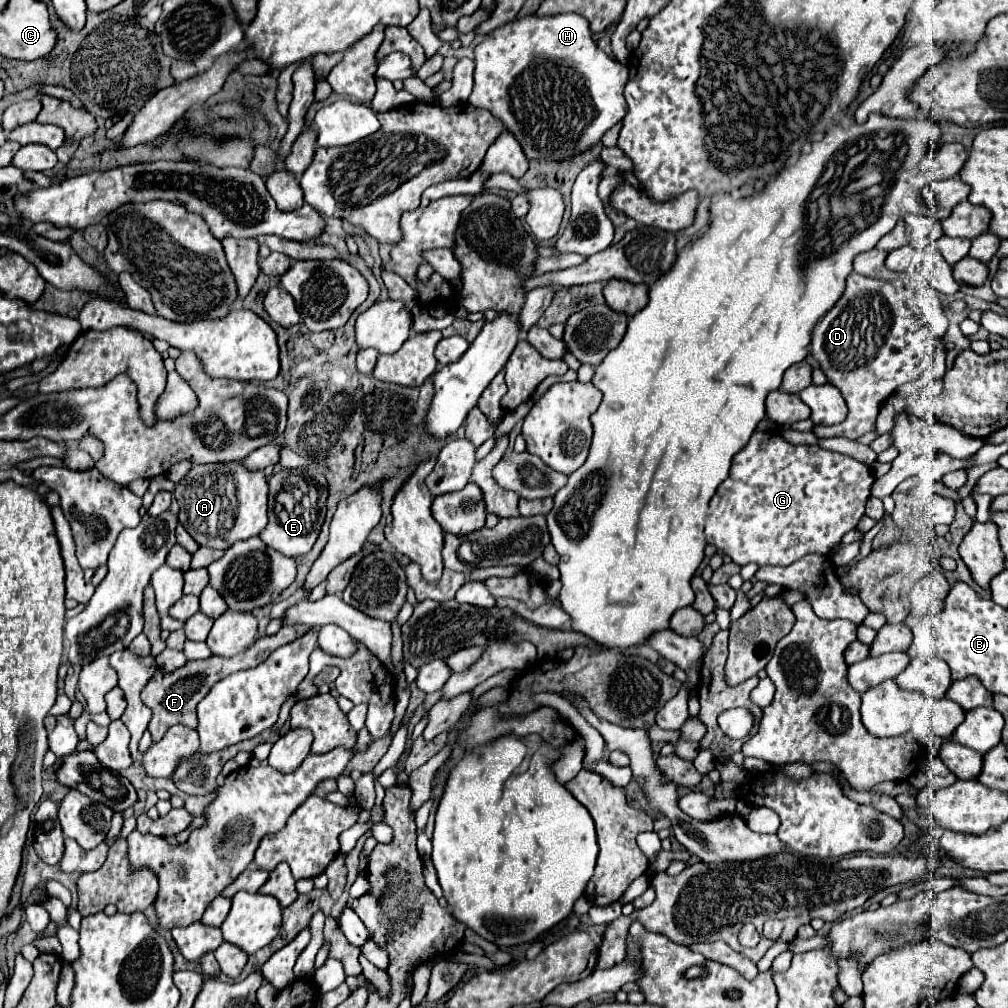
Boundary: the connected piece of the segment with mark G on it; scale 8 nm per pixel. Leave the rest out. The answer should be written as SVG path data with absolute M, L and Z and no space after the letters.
M756 430L748 446L732 460L730 476L720 484L710 500L706 522L706 540L728 554L734 564L744 566L756 562L760 566L788 566L804 554L830 554L840 544L842 536L856 528L864 516L866 502L872 494L874 476L870 466L852 456L824 450L820 446L798 446L784 440L776 432Z

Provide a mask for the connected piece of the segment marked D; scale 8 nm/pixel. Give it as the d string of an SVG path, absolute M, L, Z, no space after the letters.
M852 272L846 294L842 294L832 312L816 324L810 344L812 354L820 362L828 382L842 392L848 404L844 422L812 428L818 438L844 436L854 440L872 432L884 400L892 396L900 384L918 376L916 366L934 344L926 326L928 314L924 306L932 304L934 296L940 300L937 291L922 283L912 290L912 286L906 288L900 280L876 280Z

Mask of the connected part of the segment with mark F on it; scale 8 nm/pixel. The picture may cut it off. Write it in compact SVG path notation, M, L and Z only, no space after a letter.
M286 626L280 628L278 634L274 636L262 636L258 638L258 642L248 648L244 654L236 654L232 658L220 658L220 656L212 656L208 660L196 660L196 662L188 662L184 668L178 668L176 672L166 672L166 670L158 670L156 678L152 678L152 682L148 682L148 686L144 688L144 704L152 708L154 716L152 722L148 726L148 730L152 732L152 740L158 742L166 730L174 724L184 724L188 728L196 728L196 704L208 694L208 690L220 680L226 678L228 674L234 674L238 670L246 670L246 668L254 668L260 662L264 662L276 648L280 648L284 642L294 642L296 638L304 636L310 628L308 626Z

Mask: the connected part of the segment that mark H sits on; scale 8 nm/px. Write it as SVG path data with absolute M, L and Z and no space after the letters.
M530 14L506 22L492 30L474 48L474 62L476 70L470 104L496 114L504 122L504 128L518 138L528 160L572 158L572 154L580 154L580 150L588 150L588 146L600 142L602 134L626 114L622 90L628 82L628 68L606 56L596 46L588 20L580 14Z

